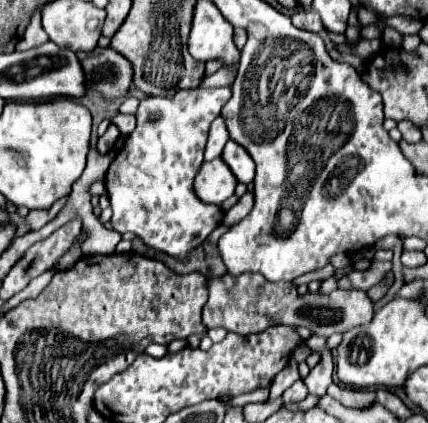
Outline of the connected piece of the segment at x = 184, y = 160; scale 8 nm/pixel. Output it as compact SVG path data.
M189 88L175 96L149 96L137 108L137 128L111 162L105 186L111 200L111 226L119 234L133 232L147 246L185 258L223 220L223 208L195 196L193 178L203 164L211 122L231 98L231 88Z

